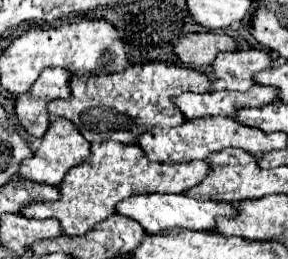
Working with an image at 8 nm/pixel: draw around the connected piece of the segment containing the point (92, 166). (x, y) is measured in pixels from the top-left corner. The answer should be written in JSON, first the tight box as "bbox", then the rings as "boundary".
{"bbox":[21,140,211,236],"boundary":[[[107,140],[101,144],[91,144],[91,156],[81,166],[75,166],[61,182],[61,198],[57,202],[37,202],[23,210],[21,214],[27,218],[57,218],[63,226],[63,232],[69,236],[83,236],[93,230],[99,222],[113,216],[117,212],[117,204],[137,194],[153,194],[153,192],[187,192],[207,174],[211,172],[211,164],[207,160],[187,162],[187,164],[161,164],[151,162],[141,146],[123,146],[119,142]]]}

